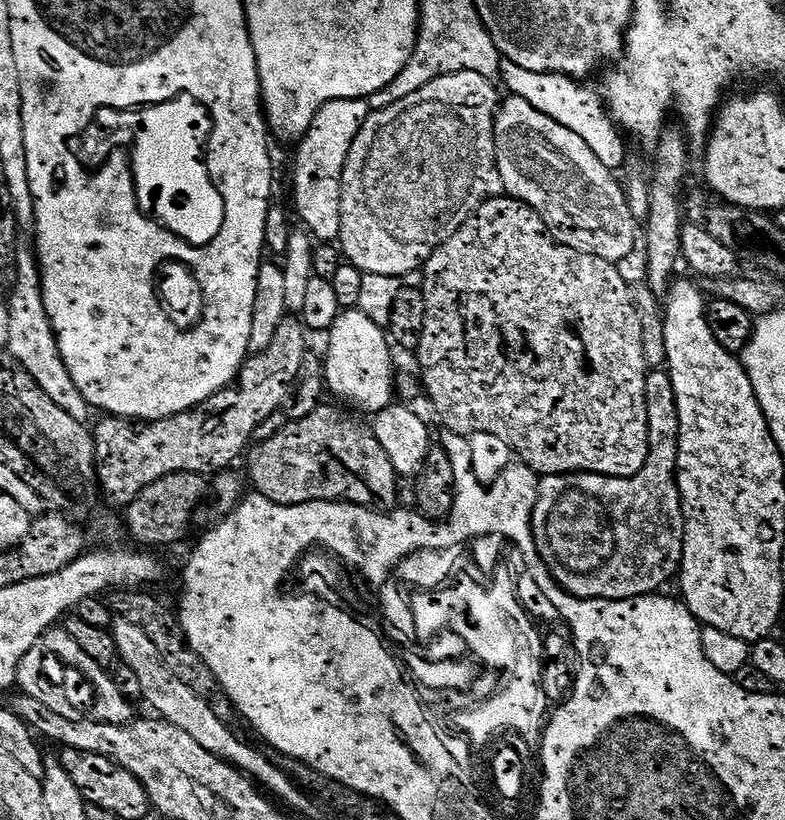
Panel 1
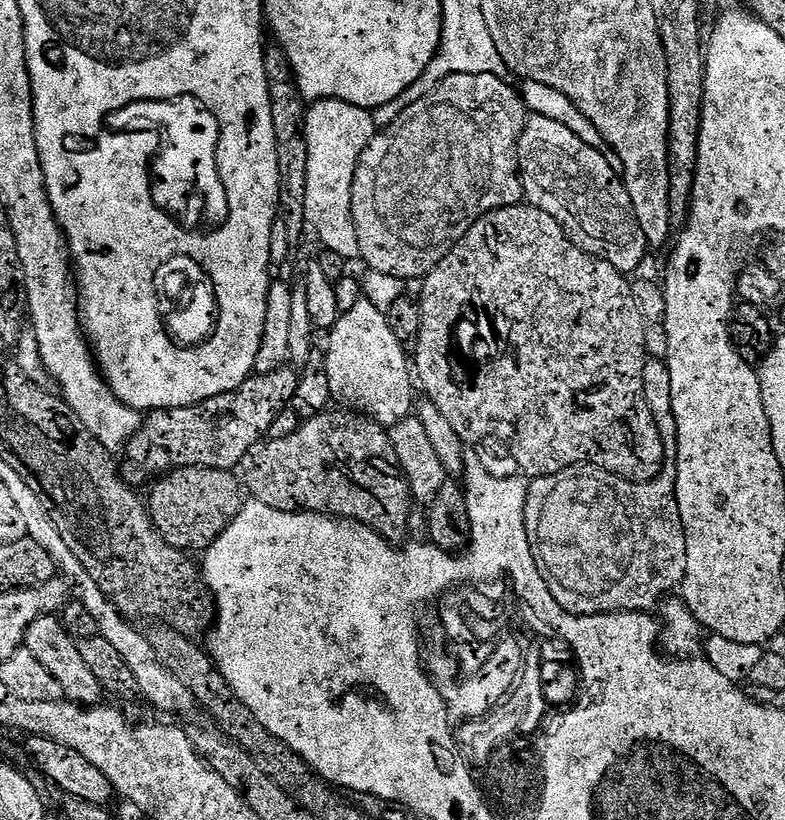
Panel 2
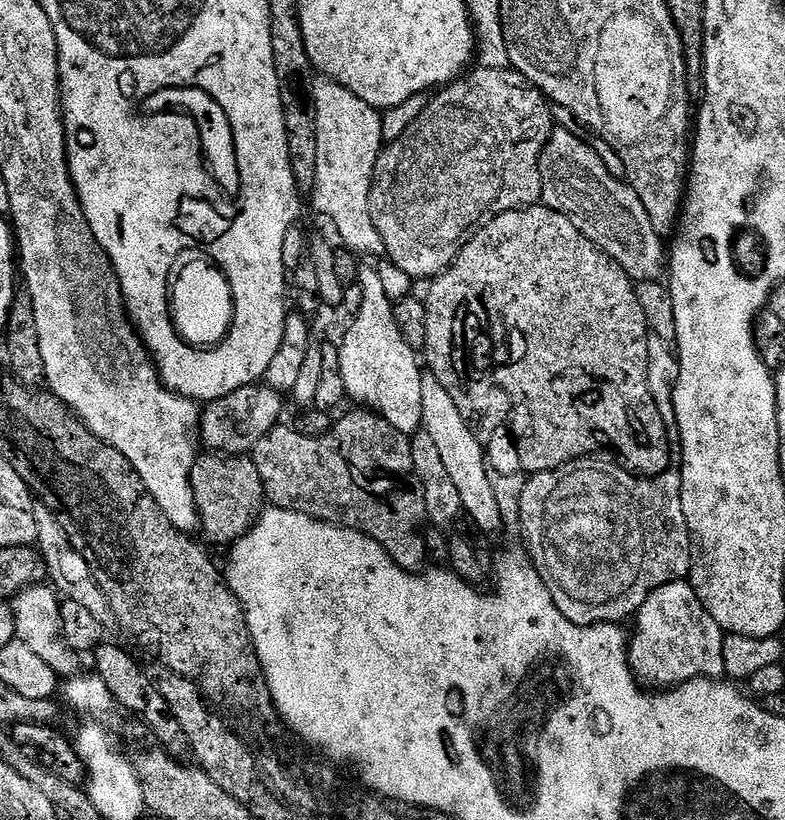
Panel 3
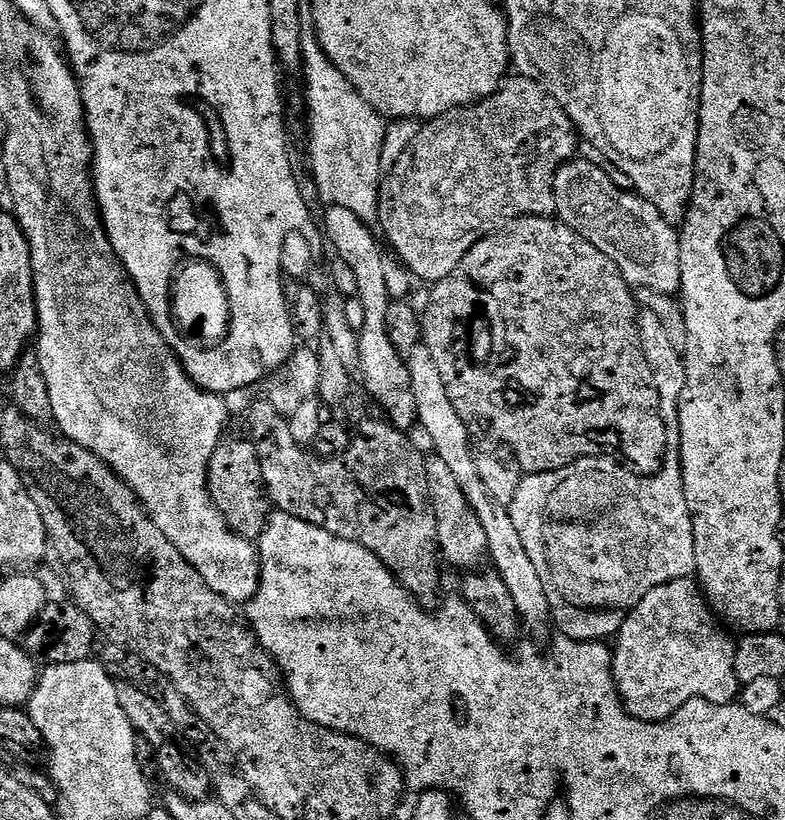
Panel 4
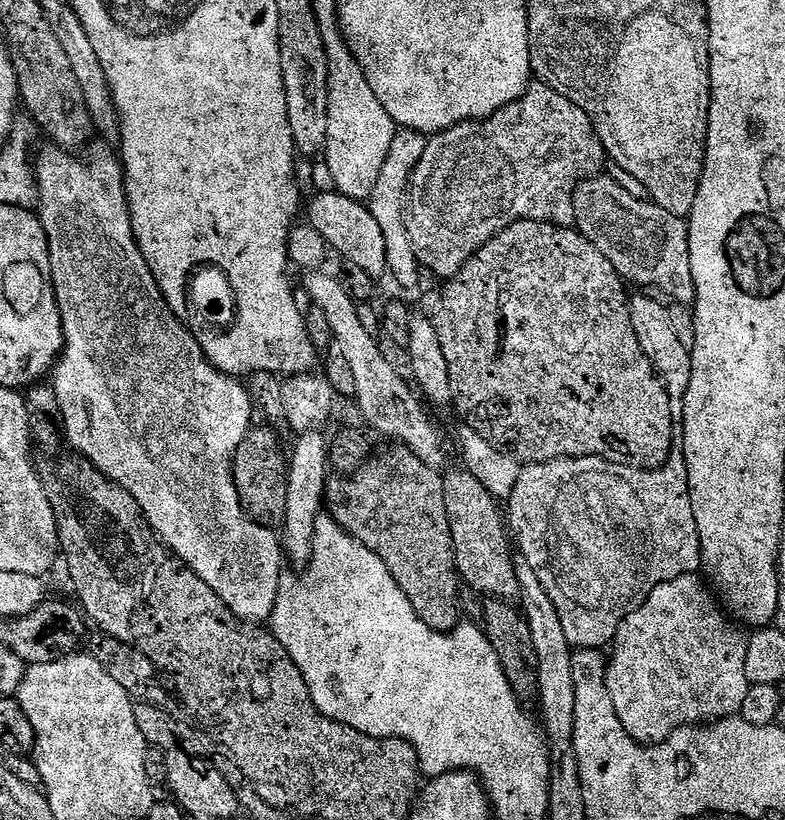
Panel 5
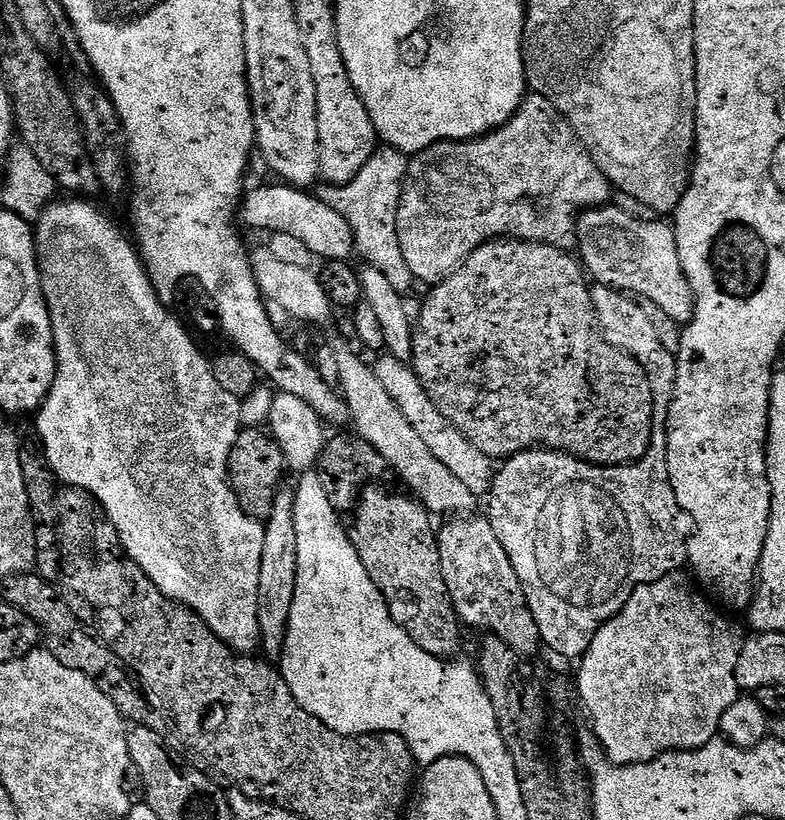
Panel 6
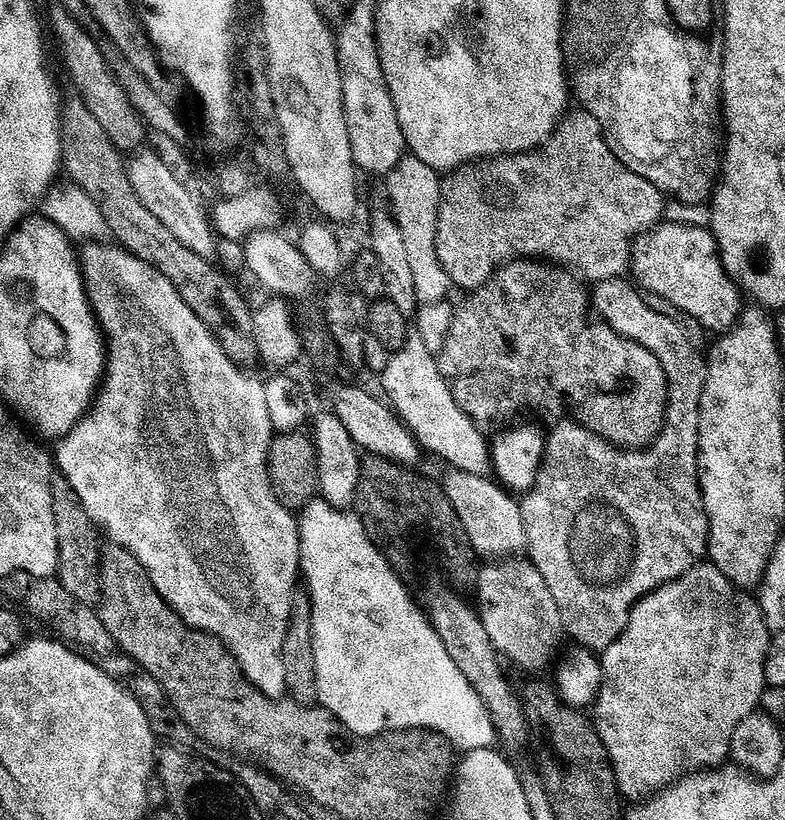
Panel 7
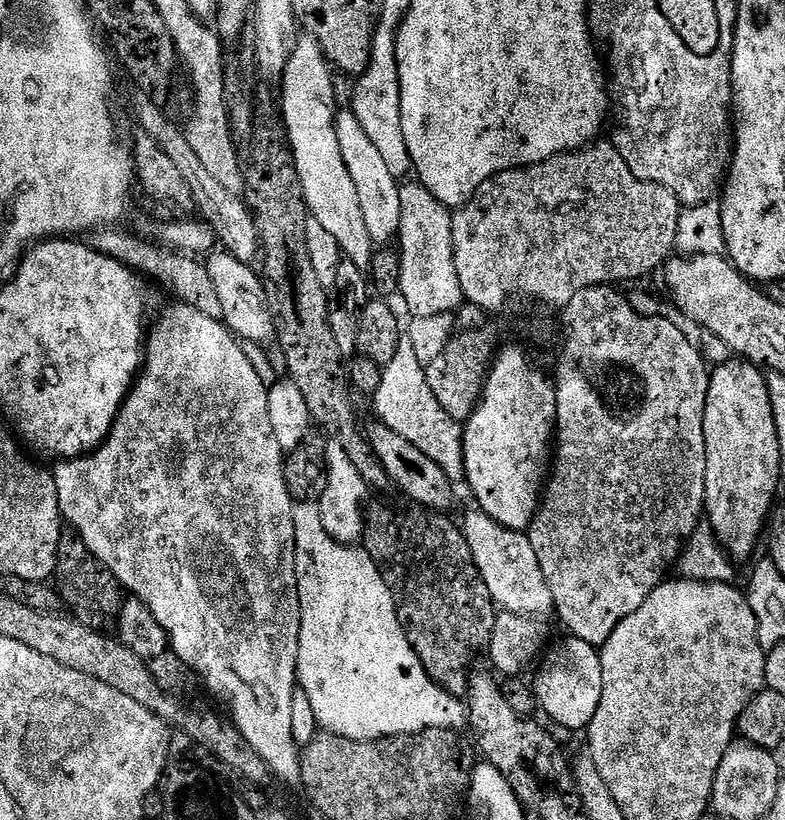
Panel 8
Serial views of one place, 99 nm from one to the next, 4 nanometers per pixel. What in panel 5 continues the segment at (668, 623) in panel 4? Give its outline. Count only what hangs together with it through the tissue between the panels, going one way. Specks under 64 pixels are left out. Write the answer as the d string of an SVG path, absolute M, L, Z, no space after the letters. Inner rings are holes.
M699 575L679 576L659 584L644 605L622 622L606 664L610 702L614 702L614 710L618 710L626 734L630 734L637 744L655 746L669 740L680 728L735 717L741 711L750 687L746 678L748 641L745 633L739 630Z

